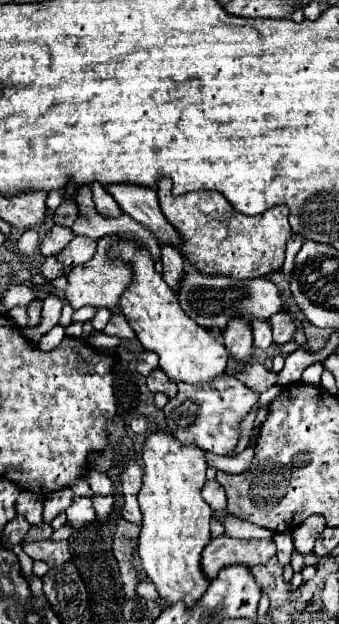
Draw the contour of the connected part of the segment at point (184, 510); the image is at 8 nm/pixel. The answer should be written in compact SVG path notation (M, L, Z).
M156 430L146 436L142 458L144 484L138 492L138 504L144 514L138 540L142 570L168 604L182 600L192 606L210 584L200 568L200 554L210 542L212 516L212 508L202 500L202 486L206 482L204 450L196 444L182 446L172 434Z

